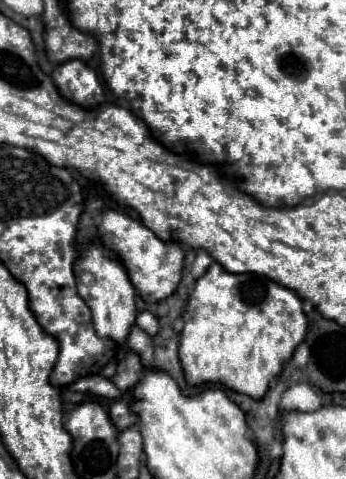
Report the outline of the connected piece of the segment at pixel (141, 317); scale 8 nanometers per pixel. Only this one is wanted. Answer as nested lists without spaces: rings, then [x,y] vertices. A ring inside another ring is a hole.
[[[148,311],[138,313],[136,317],[136,325],[141,327],[151,337],[155,336],[159,331],[157,318]]]

